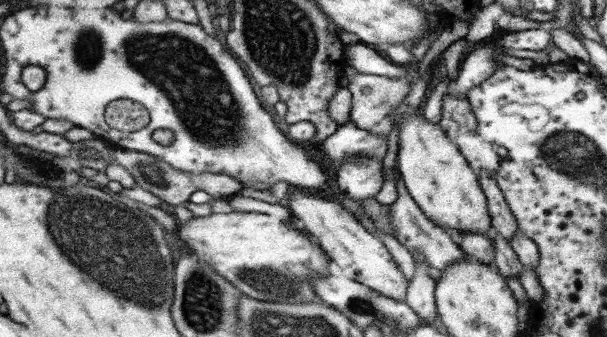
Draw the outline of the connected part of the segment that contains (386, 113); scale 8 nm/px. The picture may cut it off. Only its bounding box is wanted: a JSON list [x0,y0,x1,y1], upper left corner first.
[343,66,410,137]

